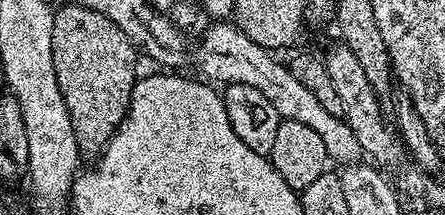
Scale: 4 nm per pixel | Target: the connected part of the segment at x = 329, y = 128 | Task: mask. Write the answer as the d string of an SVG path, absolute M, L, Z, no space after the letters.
M226 19L211 23L205 33L201 34L199 41L202 42L198 45L198 69L207 82L222 81L223 86L256 87L256 91L260 91L260 95L264 95L264 99L268 99L268 103L276 107L279 118L312 127L312 131L316 131L316 135L324 139L324 147L331 162L354 163L363 156L356 135L352 135L352 127L348 127L341 117L333 117L331 113L324 111L324 106L317 101L316 95L312 95L312 91L308 91L308 87L304 87L283 62L281 65L271 50L260 47L260 43L252 43L252 39L248 39L248 35L244 35L244 31L240 31L237 25Z

